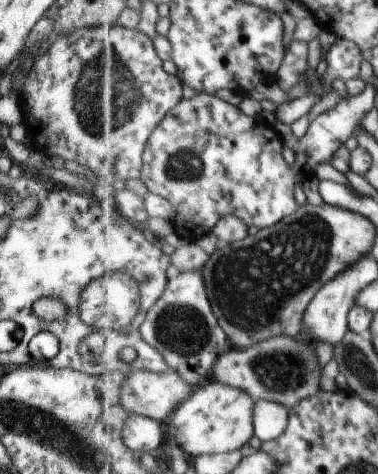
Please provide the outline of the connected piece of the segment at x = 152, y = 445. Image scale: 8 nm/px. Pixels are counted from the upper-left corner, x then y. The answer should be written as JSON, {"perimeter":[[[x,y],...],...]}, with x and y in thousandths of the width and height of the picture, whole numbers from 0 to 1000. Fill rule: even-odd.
{"perimeter":[[[347,876],[328,899],[333,941],[370,956],[415,956],[431,937],[431,897],[378,876]]]}

